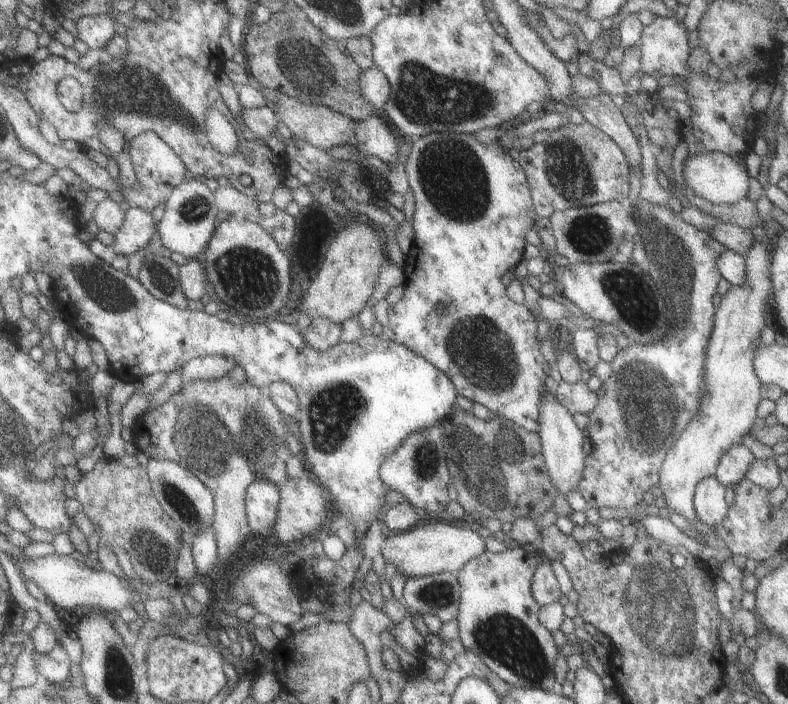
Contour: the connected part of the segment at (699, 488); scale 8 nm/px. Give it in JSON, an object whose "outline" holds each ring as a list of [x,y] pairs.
{"outline":[[[715,475],[701,480],[695,488],[693,505],[696,519],[703,530],[709,530],[719,525],[728,514],[726,505],[725,486],[722,486]]]}

